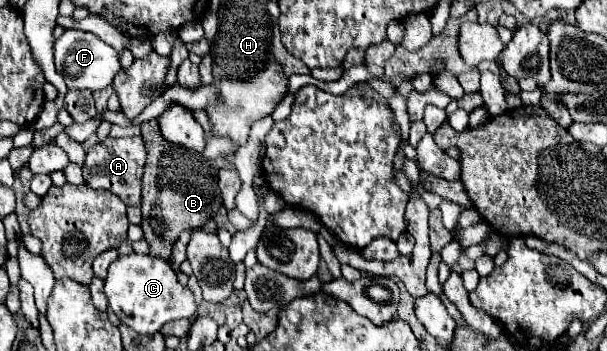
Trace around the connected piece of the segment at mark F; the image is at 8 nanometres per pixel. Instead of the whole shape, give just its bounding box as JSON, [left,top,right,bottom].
[55,30,121,90]

